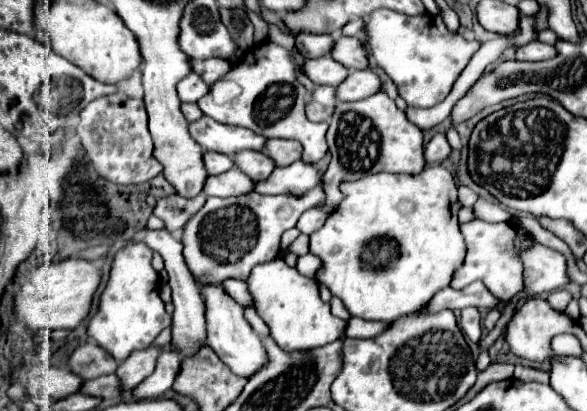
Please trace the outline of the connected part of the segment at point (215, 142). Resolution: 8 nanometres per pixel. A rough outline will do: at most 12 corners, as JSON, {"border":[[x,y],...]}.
{"border":[[190,122],[192,138],[210,152],[264,150],[264,136],[220,124]]}

